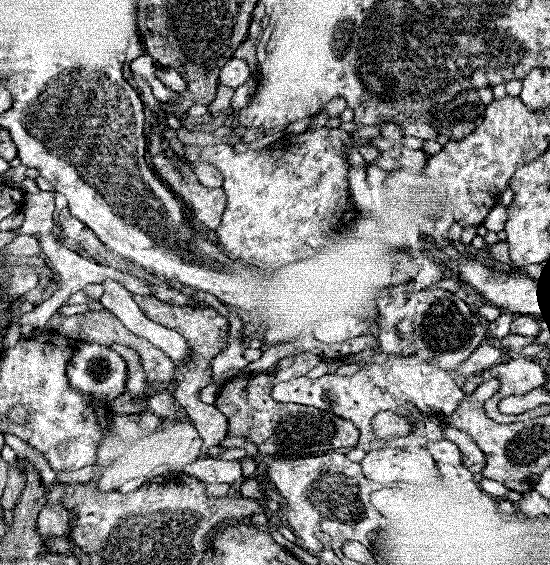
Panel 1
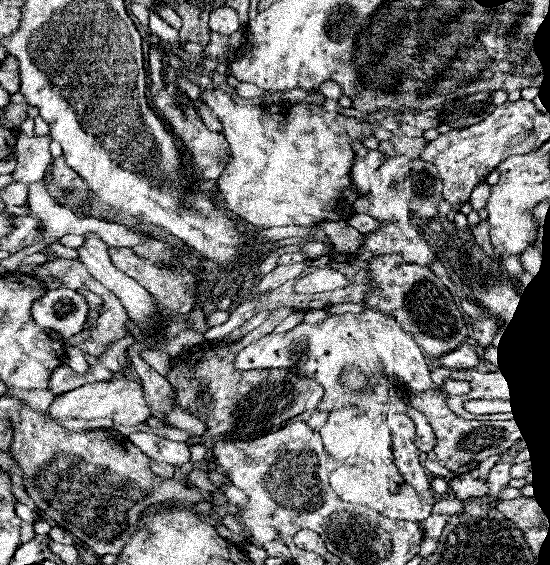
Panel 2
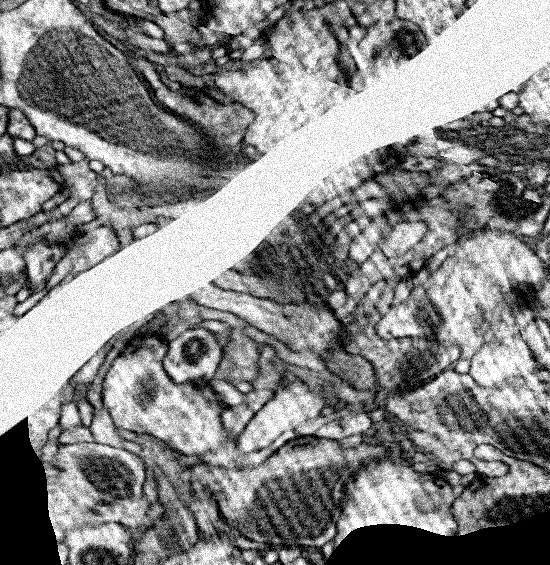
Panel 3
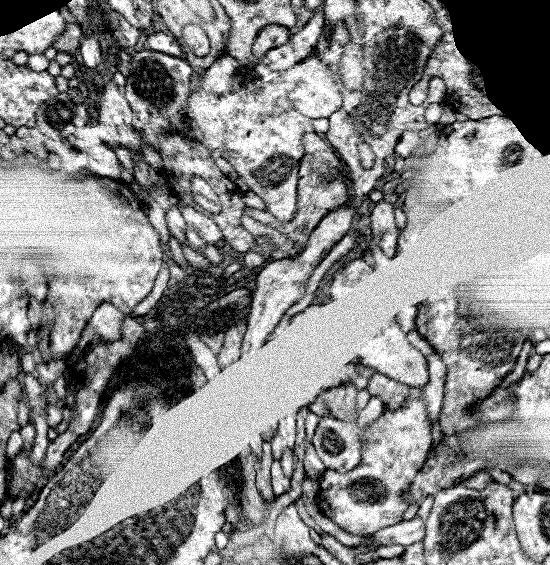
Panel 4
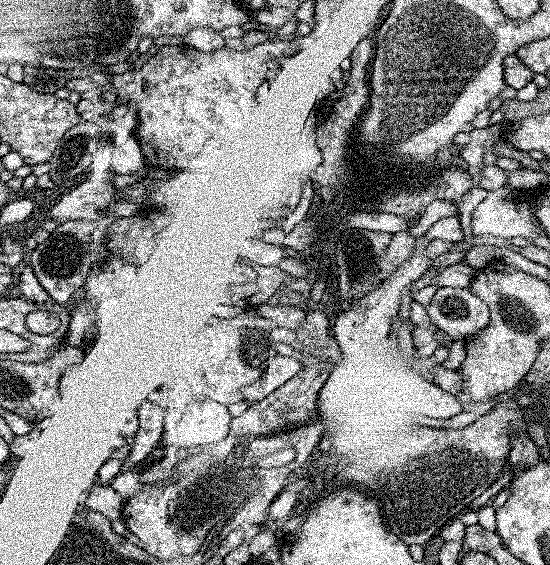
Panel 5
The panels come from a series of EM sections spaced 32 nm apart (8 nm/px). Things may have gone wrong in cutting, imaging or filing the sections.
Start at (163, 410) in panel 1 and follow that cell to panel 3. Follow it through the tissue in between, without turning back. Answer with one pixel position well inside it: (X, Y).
(272, 371)

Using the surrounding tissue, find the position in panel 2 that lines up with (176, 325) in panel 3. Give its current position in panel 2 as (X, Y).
(60, 281)

